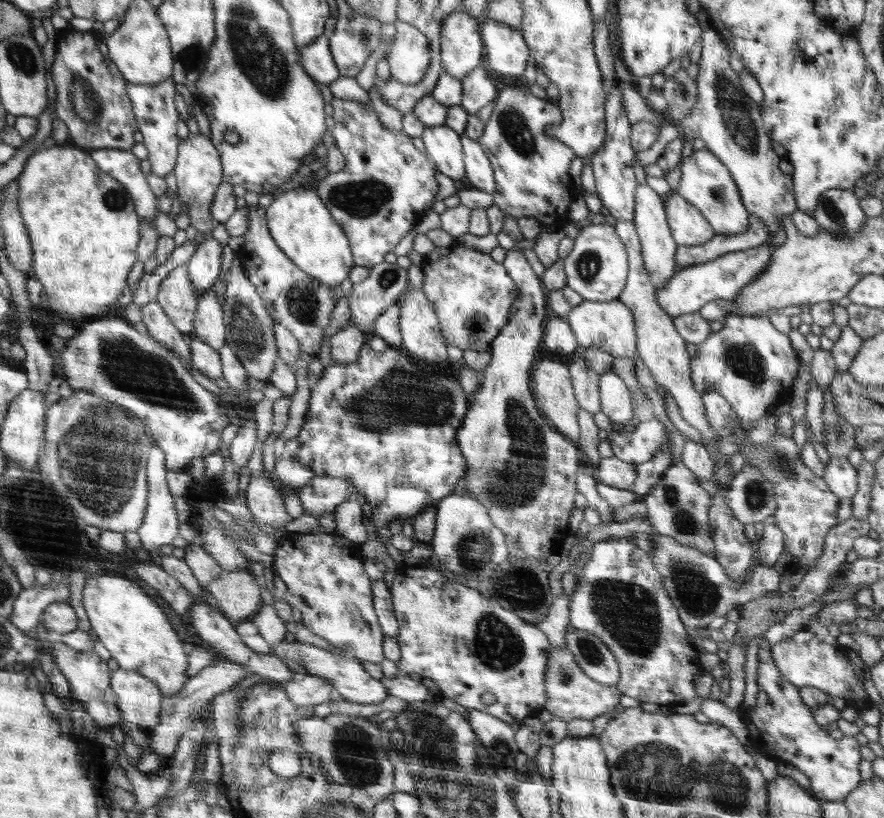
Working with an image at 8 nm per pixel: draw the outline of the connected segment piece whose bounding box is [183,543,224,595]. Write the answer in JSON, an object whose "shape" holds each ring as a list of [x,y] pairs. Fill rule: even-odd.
{"shape":[[[190,543],[184,549],[183,561],[190,567],[204,595],[207,584],[220,577],[224,571],[203,547]]]}

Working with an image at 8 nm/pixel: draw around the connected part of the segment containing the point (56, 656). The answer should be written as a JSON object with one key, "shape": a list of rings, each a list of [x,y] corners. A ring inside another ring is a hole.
{"shape":[[[54,638],[53,642],[49,644],[49,655],[53,658],[58,670],[71,684],[73,700],[76,700],[91,714],[100,729],[108,730],[110,726],[117,726],[117,722],[123,720],[116,704],[115,692],[111,689],[110,682],[113,671],[105,660],[98,657],[94,650],[77,651]]]}

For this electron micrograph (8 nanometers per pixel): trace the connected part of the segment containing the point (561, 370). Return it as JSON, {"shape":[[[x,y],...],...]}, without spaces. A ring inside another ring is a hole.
{"shape":[[[542,360],[534,372],[534,399],[541,415],[568,440],[579,440],[577,413],[569,368],[552,360]]]}

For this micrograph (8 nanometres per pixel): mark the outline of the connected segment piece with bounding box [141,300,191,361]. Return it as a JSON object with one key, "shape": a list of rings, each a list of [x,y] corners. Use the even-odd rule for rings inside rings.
{"shape":[[[158,301],[145,304],[142,308],[142,322],[147,326],[150,335],[155,336],[160,344],[172,348],[183,360],[190,361],[189,335],[181,333],[174,326],[173,320],[164,312]]]}

